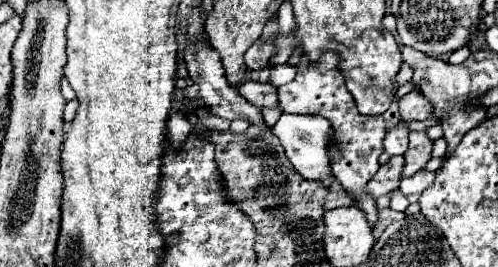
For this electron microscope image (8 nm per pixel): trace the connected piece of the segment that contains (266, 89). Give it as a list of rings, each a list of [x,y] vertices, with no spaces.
[[[242,81],[238,87],[238,93],[250,101],[252,105],[262,105],[262,107],[274,107],[278,103],[276,87],[272,83],[260,83],[260,81]]]

